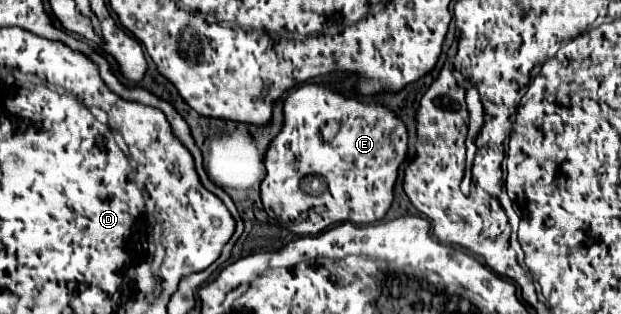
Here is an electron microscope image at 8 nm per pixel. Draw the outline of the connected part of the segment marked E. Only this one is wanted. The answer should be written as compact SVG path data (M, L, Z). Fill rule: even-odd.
M303 84L301 88L293 90L285 98L283 108L285 126L271 142L265 156L267 176L261 184L265 212L277 218L283 228L301 236L321 234L331 224L371 224L381 220L393 202L397 170L407 154L405 124L389 108L359 104L359 98L355 96L341 96L339 92L315 84ZM331 124L335 124L335 130L331 136L325 136L325 128Z

